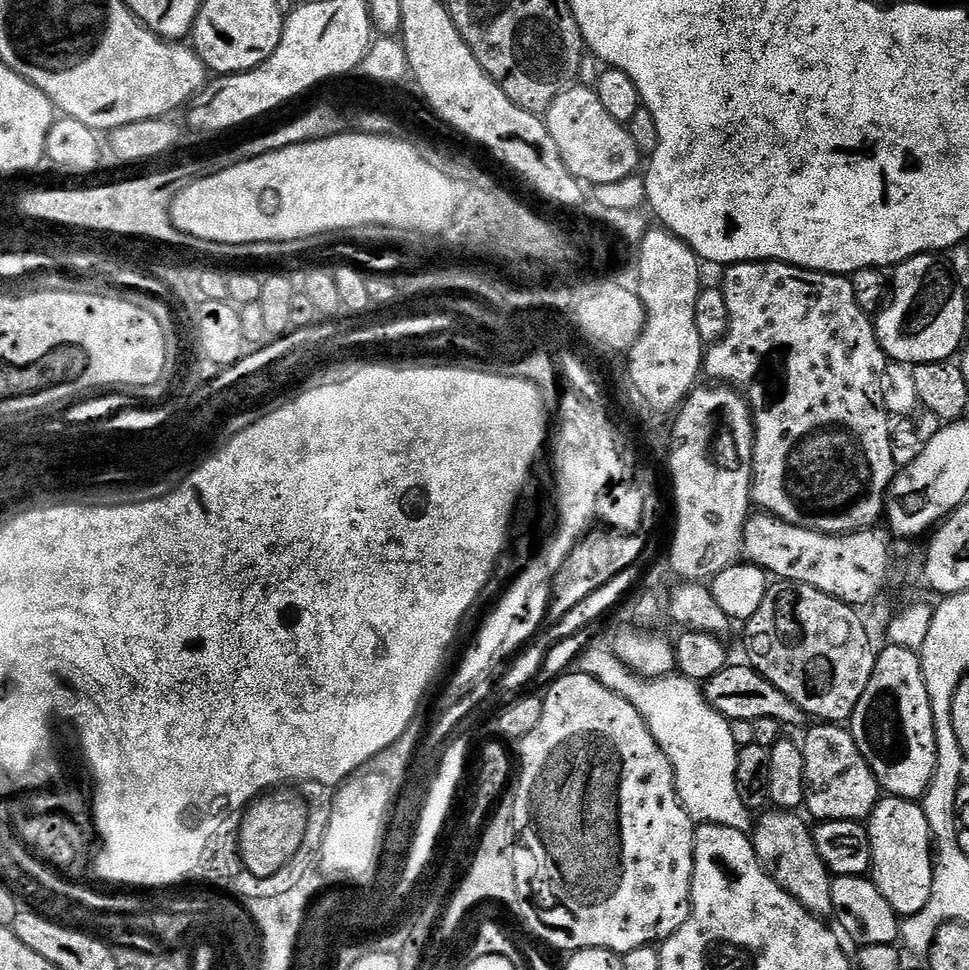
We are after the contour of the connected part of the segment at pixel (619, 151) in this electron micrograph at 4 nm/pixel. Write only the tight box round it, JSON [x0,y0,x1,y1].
[546,86,642,186]

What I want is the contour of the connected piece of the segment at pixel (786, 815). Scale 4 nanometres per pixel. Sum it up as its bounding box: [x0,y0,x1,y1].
[750,810,833,918]

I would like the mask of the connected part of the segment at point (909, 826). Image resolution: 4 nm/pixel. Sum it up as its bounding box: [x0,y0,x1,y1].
[866,795,934,916]

